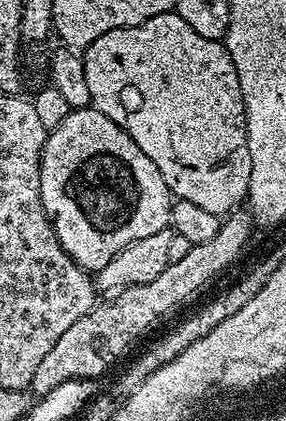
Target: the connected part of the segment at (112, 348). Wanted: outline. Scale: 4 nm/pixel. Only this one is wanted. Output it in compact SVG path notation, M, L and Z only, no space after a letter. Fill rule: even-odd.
M244 208L233 210L231 214L221 221L218 236L213 236L211 240L206 240L206 244L192 245L190 252L182 260L169 262L162 272L162 276L157 276L155 280L150 280L150 284L126 287L125 290L119 291L115 296L109 297L112 298L109 302L101 301L93 306L90 312L86 312L86 316L82 316L82 320L74 320L74 324L70 324L70 329L59 338L58 344L54 344L54 348L50 348L50 353L42 359L42 364L38 364L38 369L34 372L34 380L30 387L31 393L41 396L50 392L56 385L63 384L68 380L74 380L75 378L99 379L163 314L168 314L171 310L178 309L183 302L190 301L207 282L214 281L243 252L244 245L247 244L252 230L254 231L254 223L251 213Z

